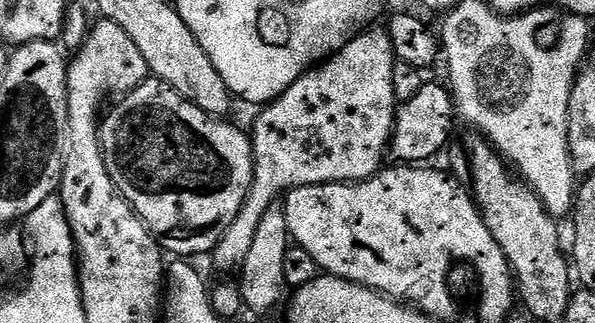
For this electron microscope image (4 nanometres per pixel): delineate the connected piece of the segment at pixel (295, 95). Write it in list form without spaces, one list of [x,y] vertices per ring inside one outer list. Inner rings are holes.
[[[368,28],[363,32],[351,38],[337,54],[333,54],[331,58],[320,63],[319,66],[308,70],[302,75],[294,84],[290,84],[290,88],[286,88],[284,94],[279,94],[273,102],[267,103],[259,111],[260,119],[256,122],[256,127],[250,130],[250,137],[252,139],[252,159],[254,160],[254,176],[252,177],[252,187],[246,196],[246,200],[242,204],[242,208],[238,212],[238,216],[234,216],[234,224],[230,224],[230,228],[226,228],[226,232],[216,242],[216,247],[210,252],[210,259],[217,266],[218,269],[228,276],[231,270],[239,271],[246,256],[249,255],[250,248],[253,247],[254,236],[257,235],[258,224],[262,221],[262,216],[265,215],[266,210],[270,207],[272,201],[279,199],[281,195],[289,190],[293,190],[296,186],[321,186],[327,182],[364,182],[368,178],[379,174],[382,167],[385,165],[384,154],[389,153],[392,144],[392,129],[396,126],[396,111],[398,103],[396,101],[396,92],[394,90],[394,68],[397,64],[397,56],[394,52],[394,44],[387,29]]]

